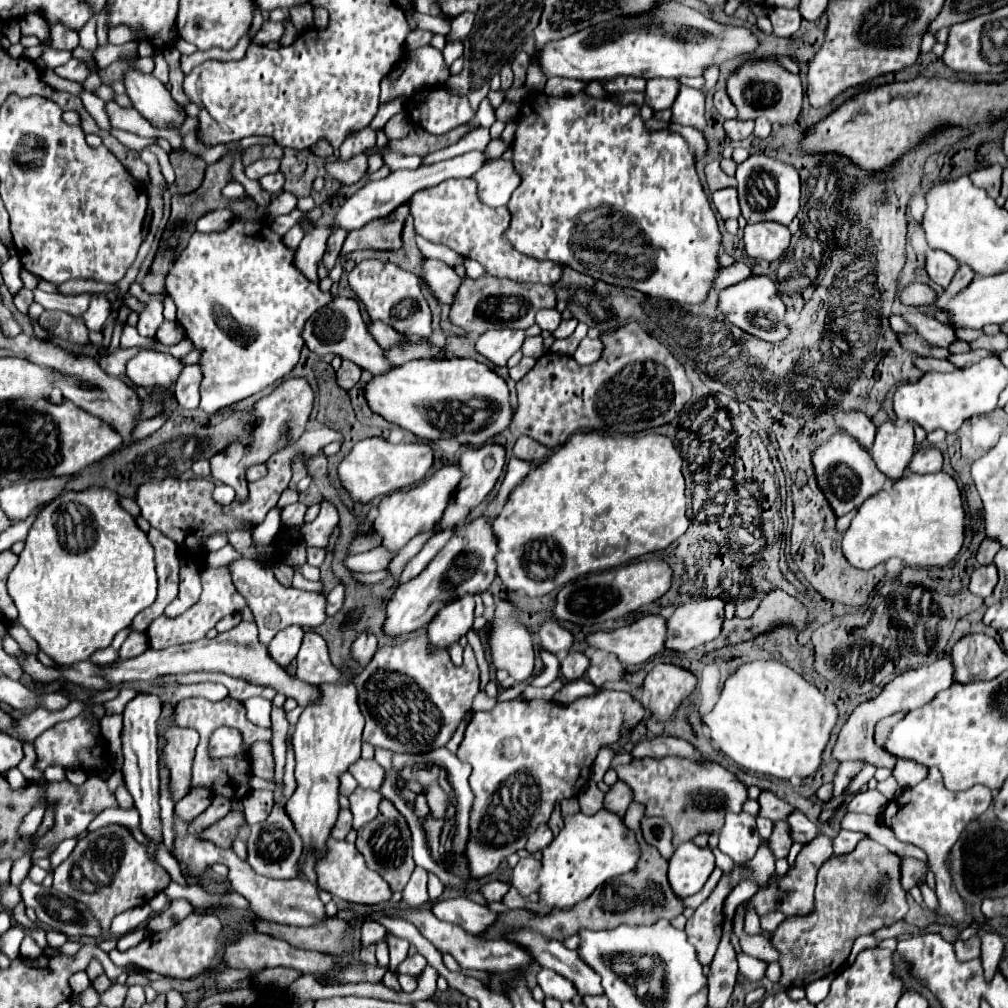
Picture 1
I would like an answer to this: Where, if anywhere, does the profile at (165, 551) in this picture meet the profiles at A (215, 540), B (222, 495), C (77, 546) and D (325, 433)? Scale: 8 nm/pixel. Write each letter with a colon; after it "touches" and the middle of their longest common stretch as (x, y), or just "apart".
A: apart
B: apart
C: touches (156, 579)
D: touches (168, 536)

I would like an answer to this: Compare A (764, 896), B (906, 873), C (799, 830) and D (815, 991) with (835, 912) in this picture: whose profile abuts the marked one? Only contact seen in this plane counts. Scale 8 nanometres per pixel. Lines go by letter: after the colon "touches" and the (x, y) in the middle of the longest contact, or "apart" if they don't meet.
A: touches (814, 893)
B: touches (898, 877)
C: apart
D: touches (819, 978)

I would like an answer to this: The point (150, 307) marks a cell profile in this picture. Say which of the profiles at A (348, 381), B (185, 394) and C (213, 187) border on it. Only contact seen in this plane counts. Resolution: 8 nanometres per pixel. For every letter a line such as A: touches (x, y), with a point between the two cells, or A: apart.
A: apart
B: apart
C: touches (150, 293)

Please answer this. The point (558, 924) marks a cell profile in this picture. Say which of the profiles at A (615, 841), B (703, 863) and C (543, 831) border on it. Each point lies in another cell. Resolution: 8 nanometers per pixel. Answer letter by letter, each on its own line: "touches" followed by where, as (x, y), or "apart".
A: touches (620, 874)
B: touches (669, 883)
C: apart

